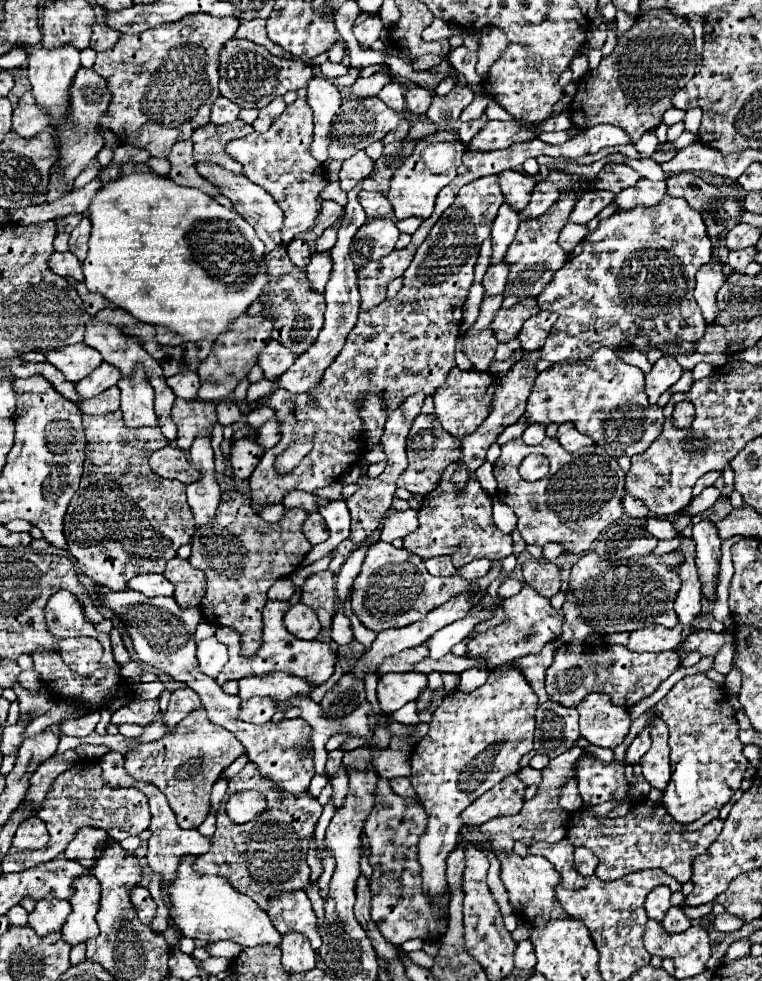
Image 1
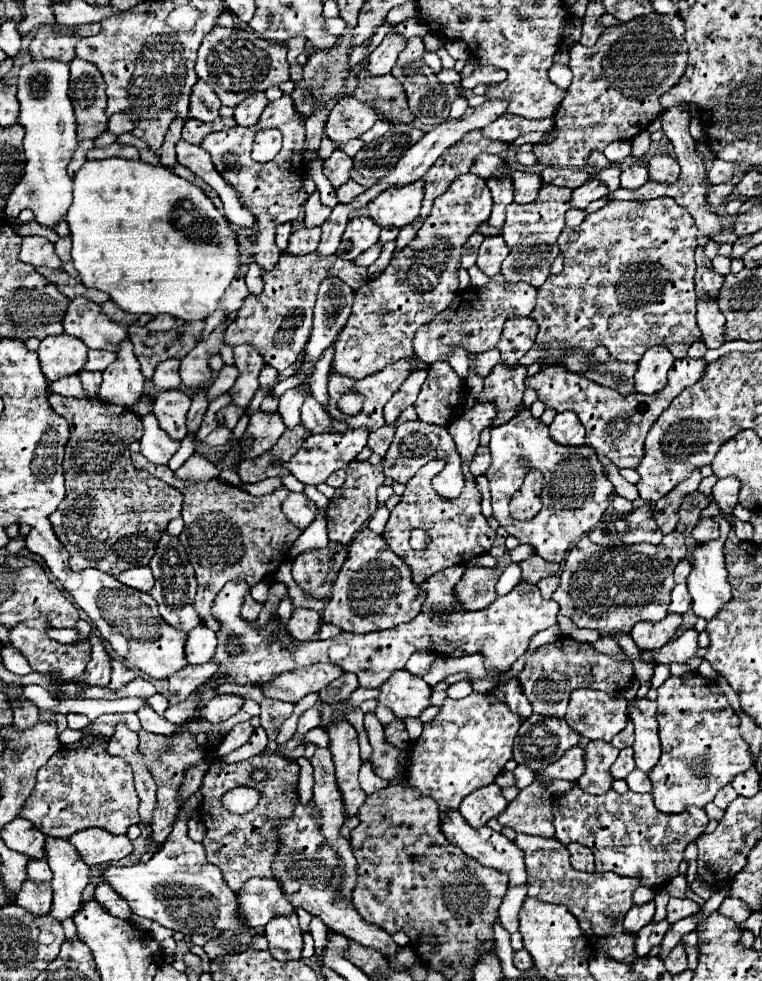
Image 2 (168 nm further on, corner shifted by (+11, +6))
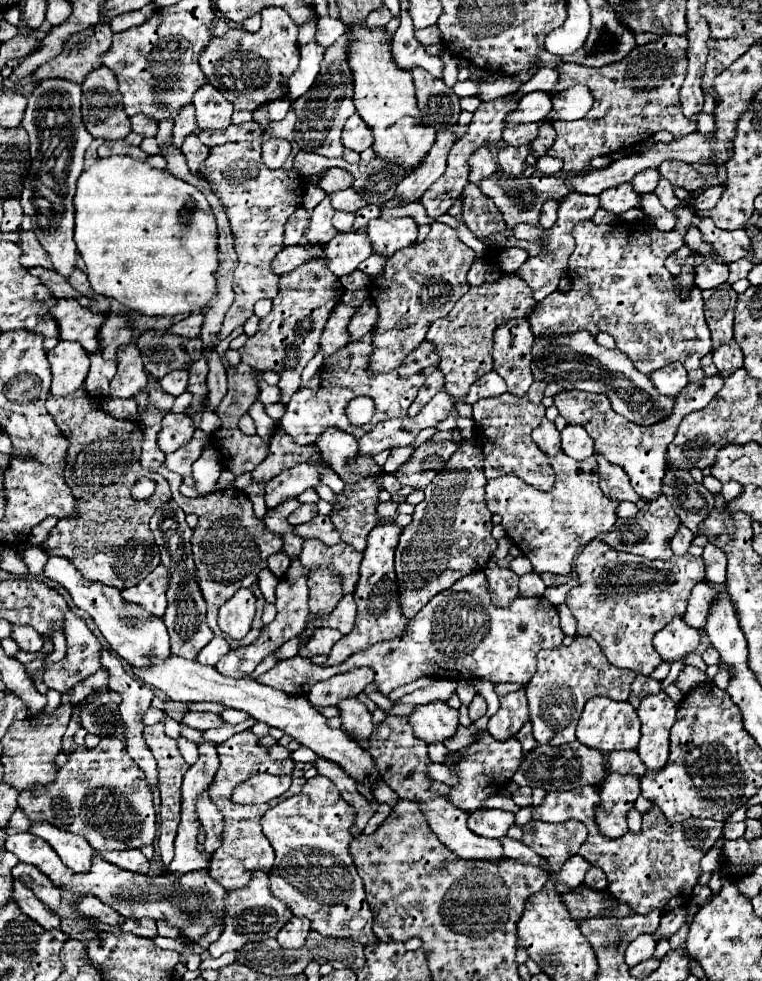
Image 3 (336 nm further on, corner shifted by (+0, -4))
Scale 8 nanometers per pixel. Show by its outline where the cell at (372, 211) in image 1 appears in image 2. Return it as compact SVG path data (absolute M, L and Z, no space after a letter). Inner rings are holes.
M349 179L343 187L337 189L339 203L353 203L363 191L365 191L365 187L361 187L361 185L357 185L353 179Z

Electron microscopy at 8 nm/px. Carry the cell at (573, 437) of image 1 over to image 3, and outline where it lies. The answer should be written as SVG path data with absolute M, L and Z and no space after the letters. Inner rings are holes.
M566 425L562 429L562 449L572 459L588 459L594 455L594 441L580 425Z

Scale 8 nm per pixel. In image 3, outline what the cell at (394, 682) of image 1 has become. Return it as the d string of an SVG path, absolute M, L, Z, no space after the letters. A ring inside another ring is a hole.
M442 701L418 705L408 719L416 737L426 743L444 743L446 739L454 737L458 729L458 711L450 709Z

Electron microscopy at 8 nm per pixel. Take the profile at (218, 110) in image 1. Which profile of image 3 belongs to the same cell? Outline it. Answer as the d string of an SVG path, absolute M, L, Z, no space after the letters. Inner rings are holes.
M204 83L194 93L192 103L196 107L196 125L198 125L200 131L206 131L206 129L226 129L232 123L230 121L232 105L210 83Z

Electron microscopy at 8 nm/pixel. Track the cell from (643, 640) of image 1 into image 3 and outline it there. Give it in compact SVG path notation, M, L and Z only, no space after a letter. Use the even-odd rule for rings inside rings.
M674 617L660 633L654 637L654 647L660 657L668 663L678 661L692 653L700 645L700 631L688 627L682 617Z

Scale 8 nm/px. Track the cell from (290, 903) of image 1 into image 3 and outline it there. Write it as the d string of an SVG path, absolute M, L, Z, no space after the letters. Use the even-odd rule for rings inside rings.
M254 871L252 879L246 887L232 889L226 893L224 929L222 929L218 941L214 941L208 947L208 953L212 957L220 957L226 951L242 949L246 943L256 943L256 941L264 941L268 937L276 937L276 933L290 921L290 917L292 917L290 909L282 901L272 897L272 893L268 889L268 875L264 871Z

